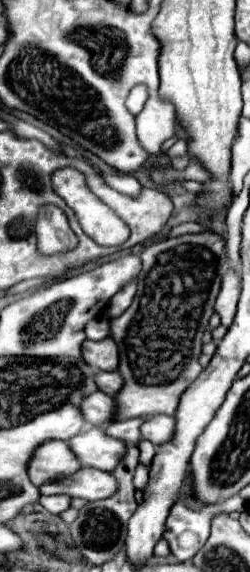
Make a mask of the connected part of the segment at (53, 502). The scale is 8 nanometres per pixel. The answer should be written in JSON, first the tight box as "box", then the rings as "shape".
{"box":[39,494,71,514],"shape":[[[55,494],[55,496],[41,496],[39,502],[51,512],[51,514],[61,514],[71,506],[71,496],[67,494]]]}

